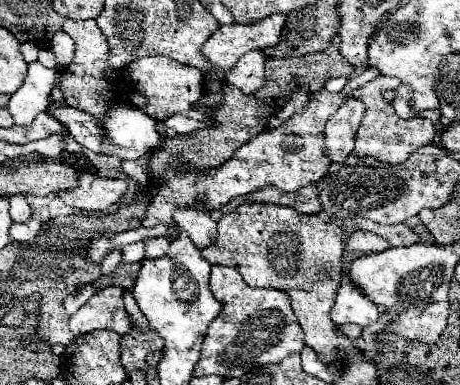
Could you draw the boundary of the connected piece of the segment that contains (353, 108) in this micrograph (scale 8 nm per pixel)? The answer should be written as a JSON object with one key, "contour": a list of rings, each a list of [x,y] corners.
{"contour":[[[347,101],[341,105],[325,125],[325,155],[337,163],[343,161],[353,151],[353,135],[357,133],[357,125],[365,115],[365,105],[361,101]]]}

